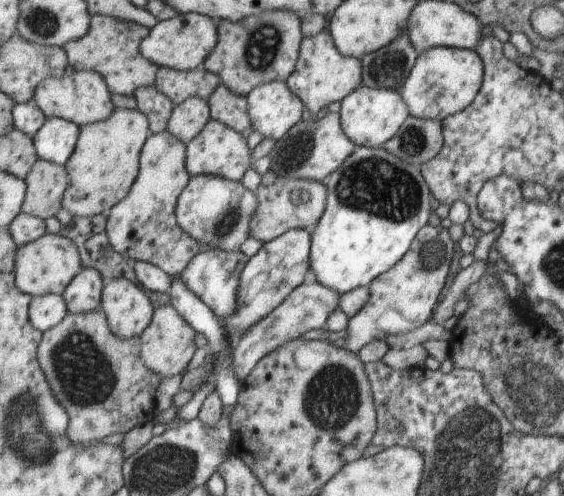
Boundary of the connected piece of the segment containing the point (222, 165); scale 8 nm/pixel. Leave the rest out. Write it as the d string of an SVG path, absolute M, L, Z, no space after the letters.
M210 118L209 122L200 130L195 138L188 142L186 168L190 177L197 175L216 175L230 181L239 180L245 170L249 168L249 148L241 134L233 132L222 122Z

